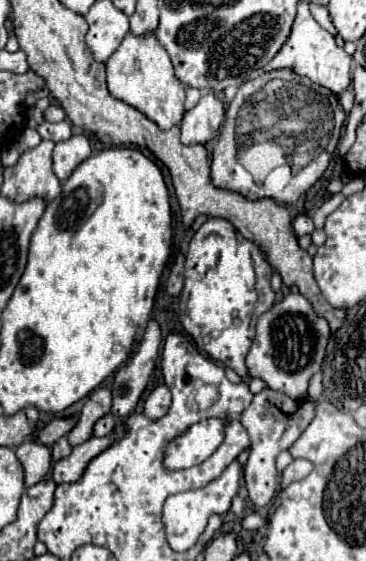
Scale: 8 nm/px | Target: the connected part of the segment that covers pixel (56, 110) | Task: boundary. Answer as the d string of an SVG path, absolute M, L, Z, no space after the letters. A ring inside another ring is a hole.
M50 104L44 112L44 118L48 122L62 122L62 120L66 120L66 110L60 104Z

